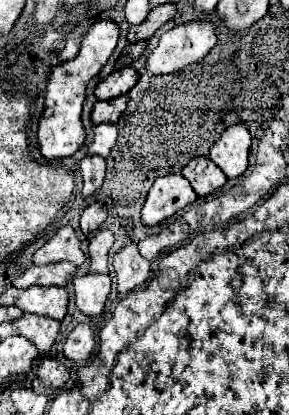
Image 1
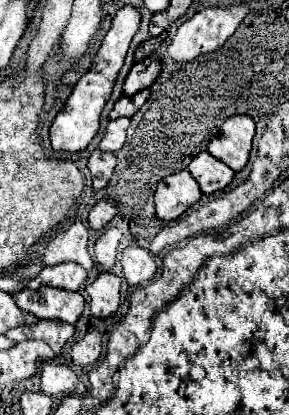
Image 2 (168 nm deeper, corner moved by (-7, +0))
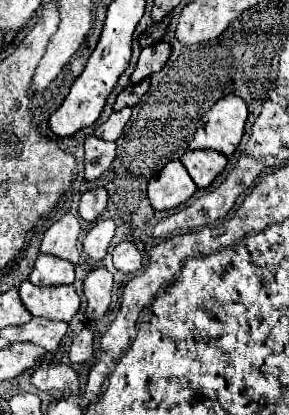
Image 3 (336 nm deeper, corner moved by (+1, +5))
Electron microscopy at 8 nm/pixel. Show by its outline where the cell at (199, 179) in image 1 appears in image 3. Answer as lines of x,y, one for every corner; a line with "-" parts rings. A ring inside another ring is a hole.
202,149
186,151
180,161
198,187
208,187
216,179
216,175
222,173
222,169
228,163
228,159
222,153
202,151

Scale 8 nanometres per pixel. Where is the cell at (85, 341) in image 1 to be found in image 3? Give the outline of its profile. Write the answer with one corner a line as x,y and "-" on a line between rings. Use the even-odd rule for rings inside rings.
82,329
74,337
74,341
70,345
70,351
68,351
70,361
72,363
84,363
84,361
88,361
92,357
92,353
94,353
92,341
94,341
94,333
90,329

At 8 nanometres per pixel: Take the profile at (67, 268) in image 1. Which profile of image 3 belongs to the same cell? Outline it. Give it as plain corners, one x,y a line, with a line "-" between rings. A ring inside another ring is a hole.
38,255
30,281
34,285
72,285
74,265
54,255

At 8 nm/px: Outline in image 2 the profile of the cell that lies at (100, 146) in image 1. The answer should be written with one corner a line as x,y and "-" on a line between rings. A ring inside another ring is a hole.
116,118
116,120
110,120
108,128
106,128
106,134
100,142
100,150
102,152
116,152
124,146
124,140
126,140
126,128
130,126
130,118

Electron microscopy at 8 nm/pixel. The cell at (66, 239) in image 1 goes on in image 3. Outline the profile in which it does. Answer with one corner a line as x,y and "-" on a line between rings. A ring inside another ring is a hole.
66,213
60,221
48,227
44,233
40,253
62,257
70,263
78,263
78,235
80,235
80,221
72,213

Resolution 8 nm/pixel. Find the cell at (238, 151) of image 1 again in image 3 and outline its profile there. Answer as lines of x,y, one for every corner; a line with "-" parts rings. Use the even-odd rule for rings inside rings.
228,95
220,99
210,111
204,113
188,149
212,149
232,157
242,139
246,117
246,103
240,97

